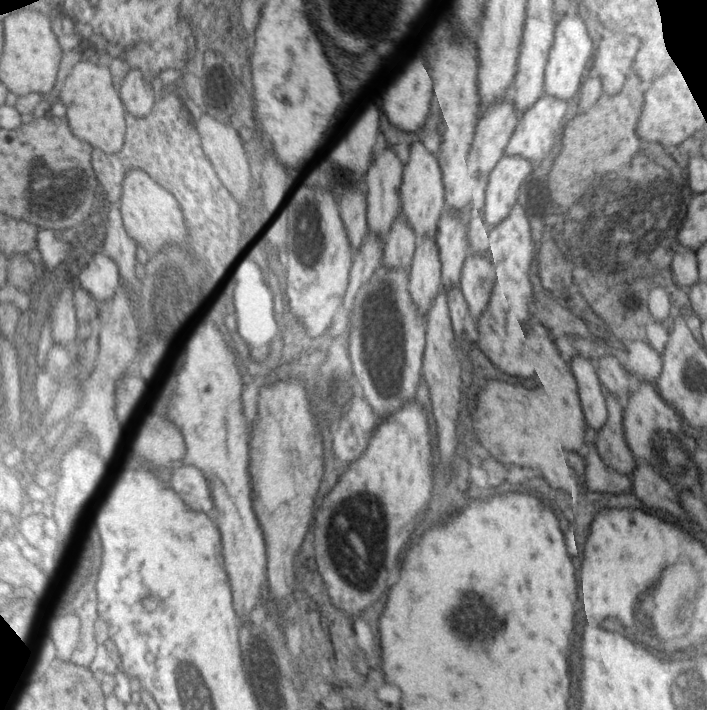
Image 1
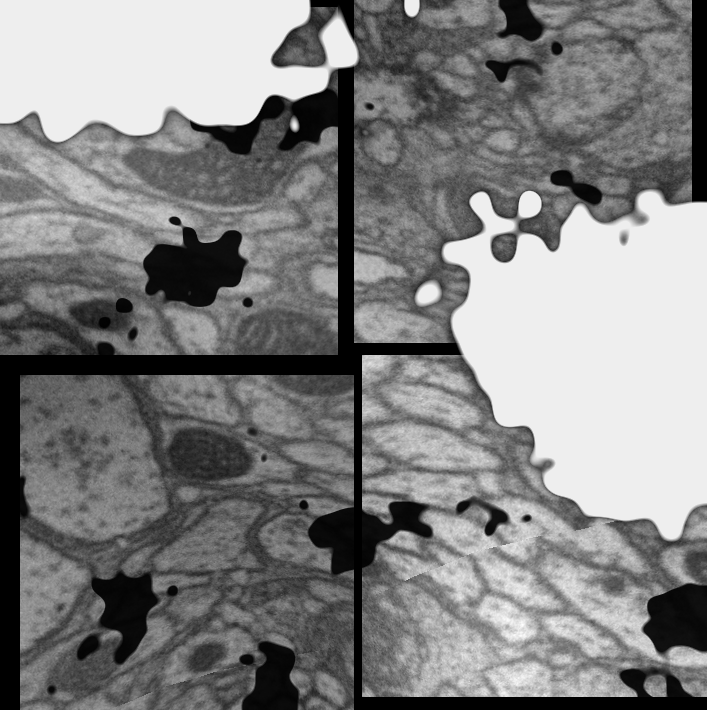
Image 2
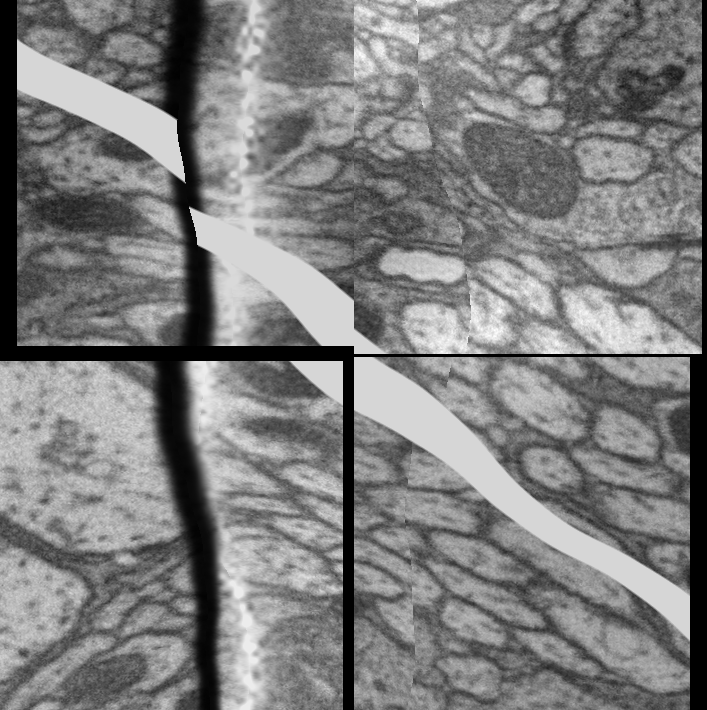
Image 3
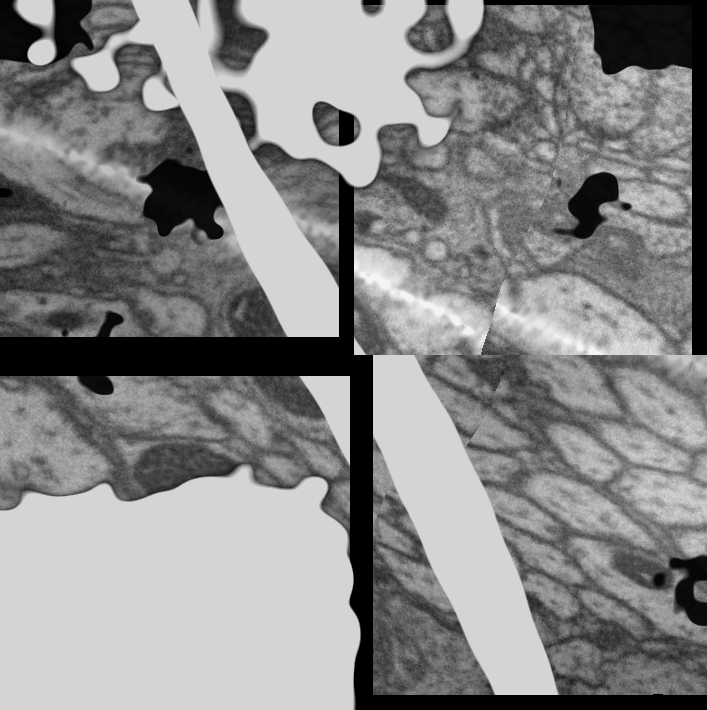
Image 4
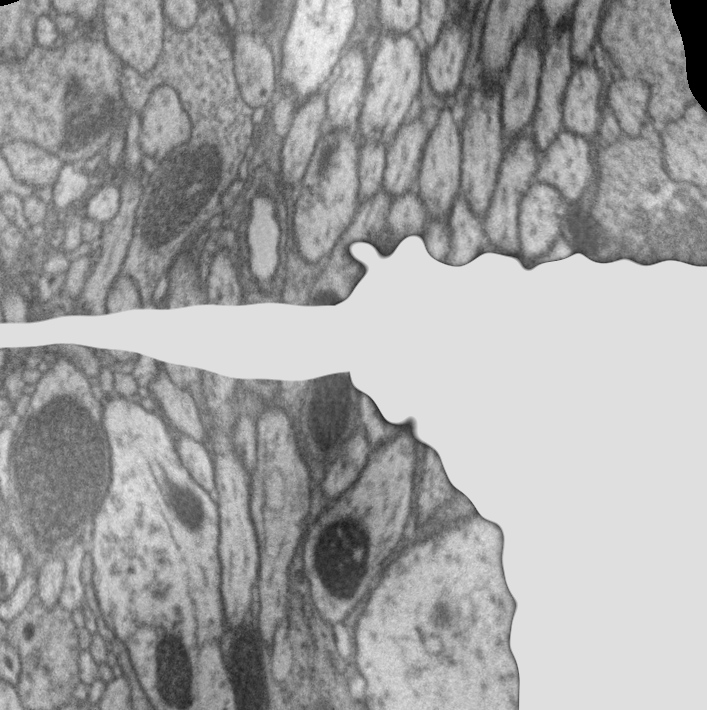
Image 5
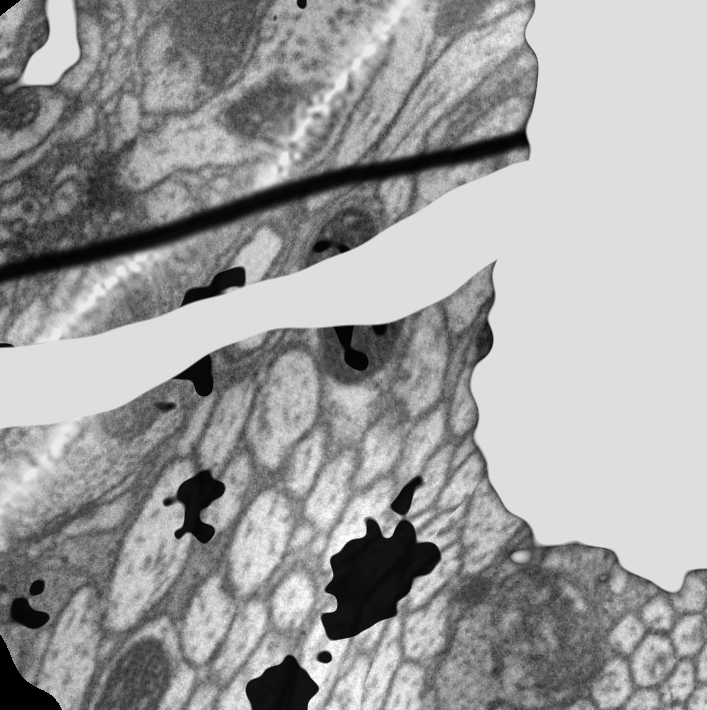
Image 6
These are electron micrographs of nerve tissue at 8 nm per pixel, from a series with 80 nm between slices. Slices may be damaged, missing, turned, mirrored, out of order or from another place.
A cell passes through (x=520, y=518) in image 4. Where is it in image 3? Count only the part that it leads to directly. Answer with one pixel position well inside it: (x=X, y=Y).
(x=471, y=553)

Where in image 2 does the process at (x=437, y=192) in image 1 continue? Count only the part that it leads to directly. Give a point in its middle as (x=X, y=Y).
(x=434, y=449)

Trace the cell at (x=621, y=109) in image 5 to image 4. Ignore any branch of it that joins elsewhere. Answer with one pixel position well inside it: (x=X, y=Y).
(x=581, y=658)

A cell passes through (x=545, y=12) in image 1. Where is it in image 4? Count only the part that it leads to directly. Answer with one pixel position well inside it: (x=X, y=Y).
(x=554, y=561)

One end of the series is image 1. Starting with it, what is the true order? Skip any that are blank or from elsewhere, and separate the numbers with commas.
1, 5, 3, 6, 2, 4

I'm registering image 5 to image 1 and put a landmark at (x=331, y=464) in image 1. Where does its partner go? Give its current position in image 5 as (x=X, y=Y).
(x=322, y=486)

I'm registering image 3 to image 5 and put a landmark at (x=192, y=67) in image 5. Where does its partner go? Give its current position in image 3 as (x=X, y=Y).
(x=650, y=198)

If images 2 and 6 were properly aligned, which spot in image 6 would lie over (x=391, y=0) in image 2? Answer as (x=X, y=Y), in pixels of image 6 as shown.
(x=64, y=89)

